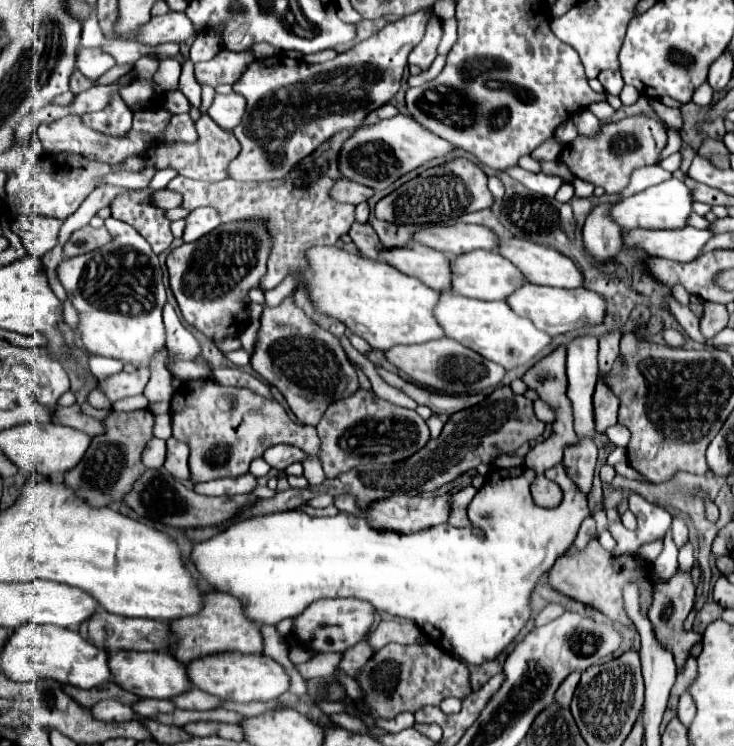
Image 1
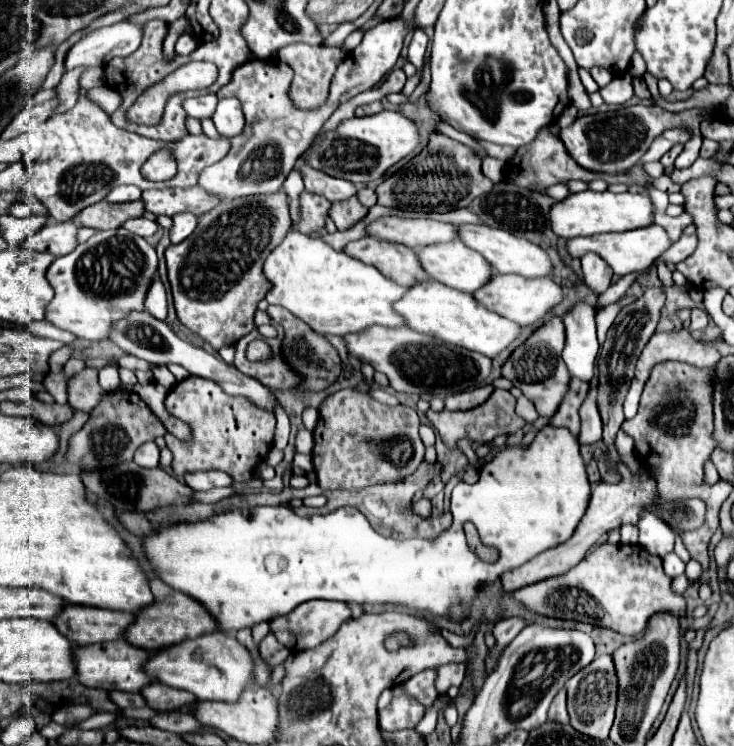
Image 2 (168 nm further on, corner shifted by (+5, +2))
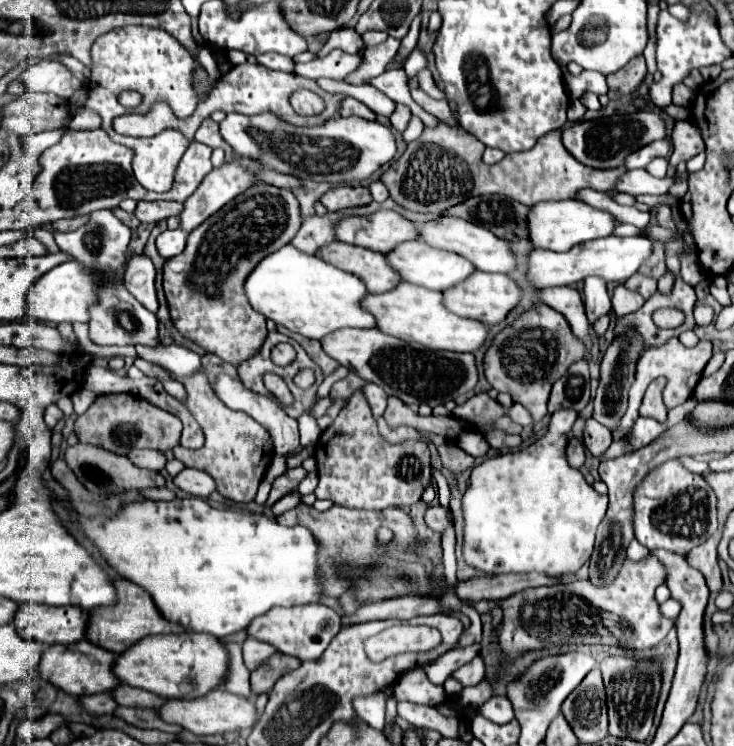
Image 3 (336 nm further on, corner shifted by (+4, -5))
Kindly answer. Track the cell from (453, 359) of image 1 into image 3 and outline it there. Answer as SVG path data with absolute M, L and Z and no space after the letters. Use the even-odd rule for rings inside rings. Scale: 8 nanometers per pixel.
M375 328L337 330L335 334L327 334L327 338L321 338L319 342L323 350L341 366L351 368L359 378L381 386L387 394L395 394L411 408L417 408L419 404L429 404L431 408L435 408L439 404L445 404L447 400L455 400L455 396L473 390L477 384L475 358L469 352L463 354L427 350L423 344L405 342Z

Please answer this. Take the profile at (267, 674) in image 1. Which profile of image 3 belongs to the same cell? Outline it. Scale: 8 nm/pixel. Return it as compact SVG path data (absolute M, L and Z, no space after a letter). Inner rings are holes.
M159 634L159 638L143 638L139 646L119 654L113 662L113 674L119 682L149 690L161 698L197 698L223 684L227 662L225 646L211 634Z

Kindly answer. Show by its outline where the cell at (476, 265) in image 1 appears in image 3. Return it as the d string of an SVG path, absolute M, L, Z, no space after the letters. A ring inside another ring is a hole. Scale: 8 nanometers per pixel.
M419 240L403 242L403 244L395 246L395 250L391 250L391 254L383 254L383 256L387 258L387 264L403 278L403 282L411 282L411 284L417 284L417 286L423 286L429 290L439 290L439 292L465 280L475 270L475 266L469 260L465 260L463 256L433 248Z

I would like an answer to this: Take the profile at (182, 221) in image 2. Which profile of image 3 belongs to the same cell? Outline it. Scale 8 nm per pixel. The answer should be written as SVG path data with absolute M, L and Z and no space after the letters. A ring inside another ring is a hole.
M165 230L163 234L157 236L157 252L161 254L161 258L169 260L177 254L183 252L185 248L185 240L187 240L187 232L185 230Z

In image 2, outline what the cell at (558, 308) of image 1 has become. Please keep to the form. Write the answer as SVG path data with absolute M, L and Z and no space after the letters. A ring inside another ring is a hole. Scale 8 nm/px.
M494 275L482 289L474 293L474 299L496 311L498 315L520 323L520 325L534 325L536 321L542 321L556 305L562 303L564 293L558 283L554 283L550 277L540 277L540 279L526 279L520 275Z

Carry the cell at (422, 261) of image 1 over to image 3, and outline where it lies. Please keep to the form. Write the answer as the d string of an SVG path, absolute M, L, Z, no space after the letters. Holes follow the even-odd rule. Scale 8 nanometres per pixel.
M329 242L327 246L323 246L323 250L317 250L315 256L323 262L331 262L343 272L363 278L369 292L385 292L401 282L399 274L387 266L383 254L361 246Z

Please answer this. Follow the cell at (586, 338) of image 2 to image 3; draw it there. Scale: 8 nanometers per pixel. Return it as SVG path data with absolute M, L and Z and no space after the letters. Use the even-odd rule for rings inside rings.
M571 286L545 288L545 290L537 292L537 298L541 302L545 302L547 306L551 306L553 310L561 312L567 318L573 334L579 336L585 342L587 350L591 350L591 340L589 340L591 324L589 324L589 320L585 316L585 306L583 306L581 294L575 288L571 288Z

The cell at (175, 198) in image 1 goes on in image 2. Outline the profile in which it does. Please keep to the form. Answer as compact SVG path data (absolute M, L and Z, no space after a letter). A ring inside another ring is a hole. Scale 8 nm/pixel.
M142 199L138 201L130 201L130 203L108 203L108 201L100 201L94 203L86 209L82 209L72 221L78 227L92 227L96 231L100 229L114 229L120 227L122 221L132 219L132 217L140 217L144 215L144 203Z

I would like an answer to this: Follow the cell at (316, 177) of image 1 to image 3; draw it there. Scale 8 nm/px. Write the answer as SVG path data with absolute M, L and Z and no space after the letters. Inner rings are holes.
M137 202L135 216L141 222L159 222L169 216L177 216L183 210L179 202Z

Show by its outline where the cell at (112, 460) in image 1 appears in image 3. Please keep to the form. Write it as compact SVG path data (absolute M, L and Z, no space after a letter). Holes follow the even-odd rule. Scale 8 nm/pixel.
M103 394L97 396L91 408L75 420L75 434L79 436L79 442L103 446L105 450L111 450L121 456L127 456L131 448L151 448L165 452L179 444L181 420L135 394Z

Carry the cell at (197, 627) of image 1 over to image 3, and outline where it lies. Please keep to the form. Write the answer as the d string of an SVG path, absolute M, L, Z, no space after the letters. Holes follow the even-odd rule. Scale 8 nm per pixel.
M113 578L111 580L117 592L117 600L115 606L103 606L103 610L87 610L87 614L91 614L91 626L87 630L87 640L99 648L105 648L113 654L121 654L125 648L129 648L131 644L139 642L145 636L151 634L169 634L169 632L183 632L181 626L167 622L159 610L155 608L151 596L139 588L137 584L123 580L123 578Z

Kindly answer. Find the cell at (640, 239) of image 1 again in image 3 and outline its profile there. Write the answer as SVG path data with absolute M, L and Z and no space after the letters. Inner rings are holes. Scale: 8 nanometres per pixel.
M607 236L591 242L583 242L573 246L567 252L551 252L551 250L531 250L527 252L527 272L525 278L533 288L549 288L549 286L569 286L573 282L583 282L587 276L599 276L605 282L625 282L635 270L651 254L651 242L641 236L617 238Z

